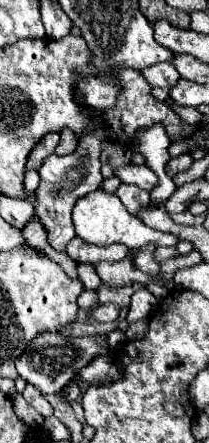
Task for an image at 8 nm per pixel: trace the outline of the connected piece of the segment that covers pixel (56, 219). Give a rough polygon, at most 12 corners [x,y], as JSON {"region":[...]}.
{"region":[[93,131],[39,169],[35,217],[55,251],[75,237],[75,201],[103,183]]}

